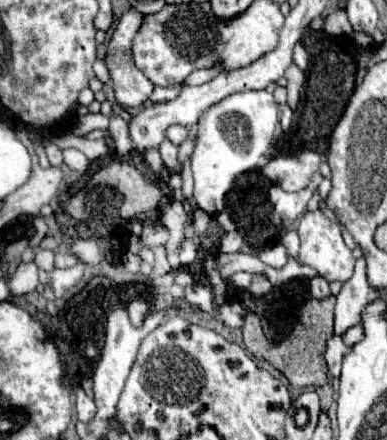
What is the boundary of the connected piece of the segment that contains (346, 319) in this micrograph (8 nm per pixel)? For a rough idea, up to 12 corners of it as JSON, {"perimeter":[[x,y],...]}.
{"perimeter":[[365,259],[341,285],[335,303],[335,333],[361,323],[369,303]]}

